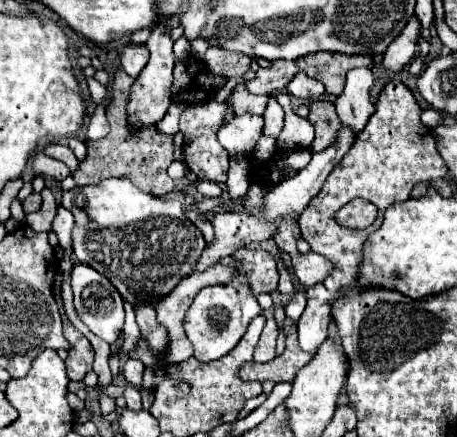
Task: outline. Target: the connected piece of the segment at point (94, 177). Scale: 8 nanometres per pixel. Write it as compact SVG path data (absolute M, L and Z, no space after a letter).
M117 72L111 86L111 102L107 106L107 120L111 124L111 132L101 140L87 140L87 158L73 172L73 180L77 186L97 184L103 178L127 176L139 190L149 192L153 196L165 196L173 192L175 182L167 176L167 168L173 162L173 134L157 132L157 126L133 128L127 120L127 98L133 78L125 72Z

